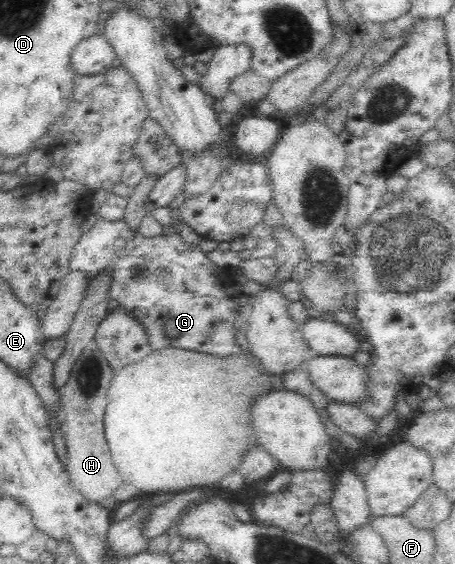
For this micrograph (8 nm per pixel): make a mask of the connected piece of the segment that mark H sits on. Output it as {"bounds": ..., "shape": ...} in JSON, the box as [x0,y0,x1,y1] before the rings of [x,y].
{"bounds":[59,342,123,505],"shape":[[[94,342],[81,351],[71,369],[69,380],[59,391],[62,395],[62,411],[66,416],[62,424],[68,450],[66,472],[74,489],[94,505],[100,505],[105,499],[113,496],[123,482],[115,469],[103,424],[105,406],[109,404],[107,390],[111,386],[113,374],[109,361]]]}

